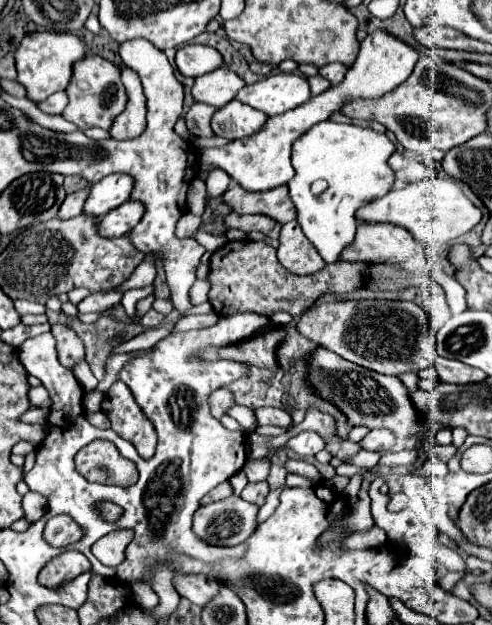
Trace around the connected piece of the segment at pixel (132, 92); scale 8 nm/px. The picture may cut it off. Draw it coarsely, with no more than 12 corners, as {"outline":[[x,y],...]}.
{"outline":[[117,65],[127,107],[109,129],[113,139],[145,131],[145,95],[133,69]]}

